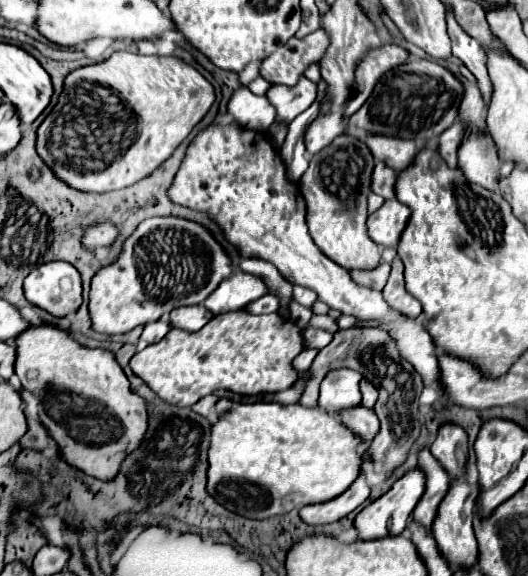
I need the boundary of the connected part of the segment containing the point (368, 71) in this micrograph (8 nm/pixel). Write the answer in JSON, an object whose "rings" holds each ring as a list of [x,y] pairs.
{"rings":[[[384,45],[366,53],[366,57],[358,63],[358,73],[354,73],[354,93],[350,101],[346,101],[344,117],[354,115],[360,105],[370,97],[376,81],[392,67],[402,65],[408,59],[408,51],[398,45]]]}

